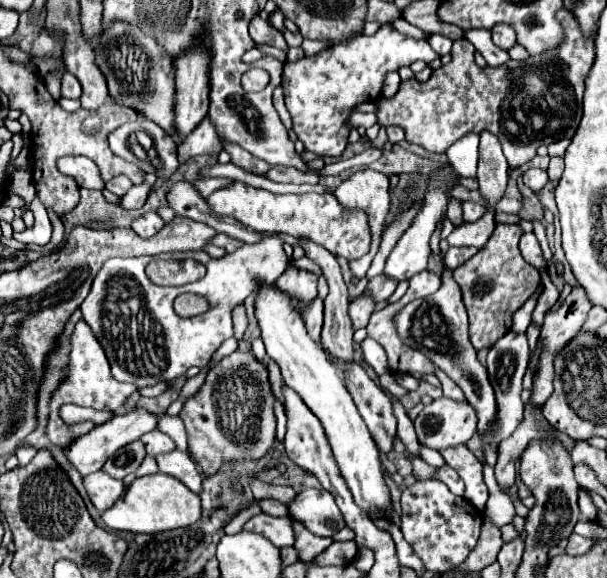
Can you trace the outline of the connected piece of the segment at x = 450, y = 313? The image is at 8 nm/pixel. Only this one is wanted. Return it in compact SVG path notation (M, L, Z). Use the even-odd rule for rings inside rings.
M451 269L443 271L443 285L437 293L411 301L397 317L395 325L399 337L413 349L421 351L427 359L431 359L439 369L443 369L465 393L467 401L473 403L479 423L477 433L489 431L489 419L497 415L497 403L493 395L493 387L487 379L487 369L479 363L477 351L473 349L467 333L467 311L461 301L461 291L451 277Z

